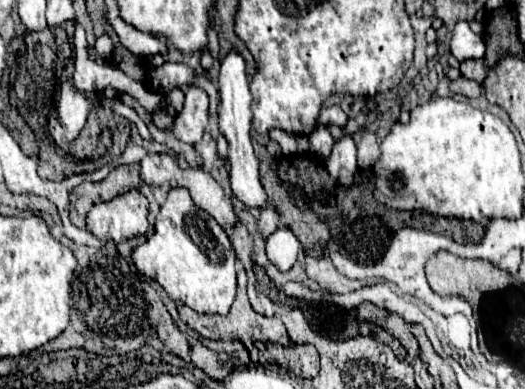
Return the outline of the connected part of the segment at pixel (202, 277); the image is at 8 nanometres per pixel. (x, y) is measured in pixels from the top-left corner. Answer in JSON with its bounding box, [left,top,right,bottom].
[132,188,236,314]

